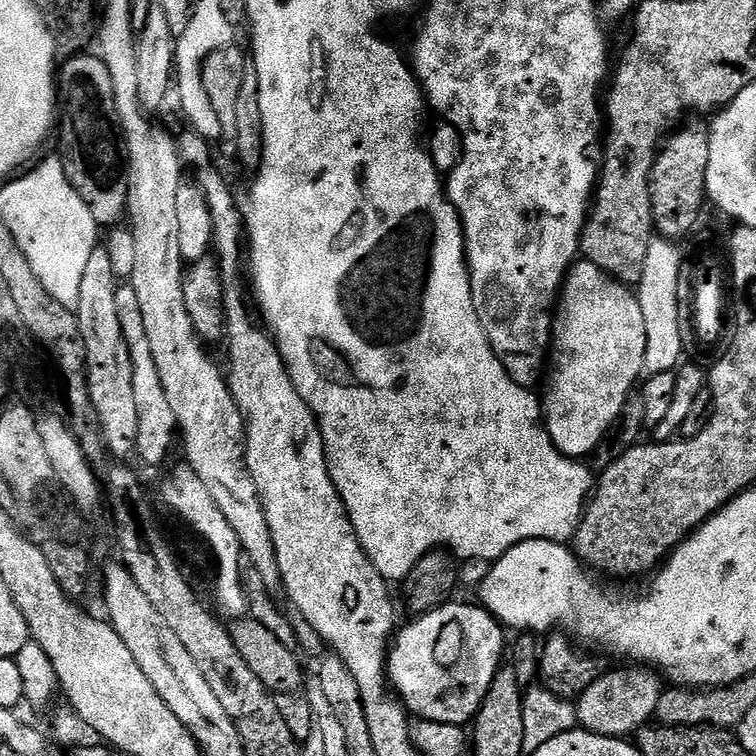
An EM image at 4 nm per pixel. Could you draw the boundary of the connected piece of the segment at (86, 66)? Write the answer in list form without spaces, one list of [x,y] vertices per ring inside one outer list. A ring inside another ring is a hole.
[[[72,54],[59,65],[56,90],[58,93],[58,132],[60,152],[66,178],[88,205],[97,227],[117,227],[127,217],[128,207],[128,147],[120,131],[120,119],[114,106],[114,82],[110,70],[96,54]]]

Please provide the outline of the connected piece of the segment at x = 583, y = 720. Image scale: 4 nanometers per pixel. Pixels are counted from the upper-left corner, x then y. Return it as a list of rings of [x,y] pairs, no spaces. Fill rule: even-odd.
[[[628,666],[617,672],[605,671],[581,696],[576,705],[579,725],[599,736],[626,738],[645,727],[657,712],[662,680],[647,666]]]

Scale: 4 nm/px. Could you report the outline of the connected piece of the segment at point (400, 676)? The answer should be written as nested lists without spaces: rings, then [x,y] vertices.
[[[456,603],[417,615],[413,624],[405,628],[403,625],[395,633],[388,654],[388,674],[395,695],[413,717],[464,726],[467,720],[475,721],[476,712],[502,667],[506,632],[487,608]]]

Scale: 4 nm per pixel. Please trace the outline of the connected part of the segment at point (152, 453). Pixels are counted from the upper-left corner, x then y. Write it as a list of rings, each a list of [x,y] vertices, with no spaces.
[[[130,286],[118,287],[118,322],[122,322],[122,334],[126,334],[126,344],[130,346],[130,362],[134,362],[134,399],[138,405],[138,438],[136,452],[148,464],[160,464],[168,456],[172,443],[177,443],[178,429],[174,410],[166,398],[150,341],[146,339],[146,326],[142,323],[142,309],[138,306],[138,294]]]

